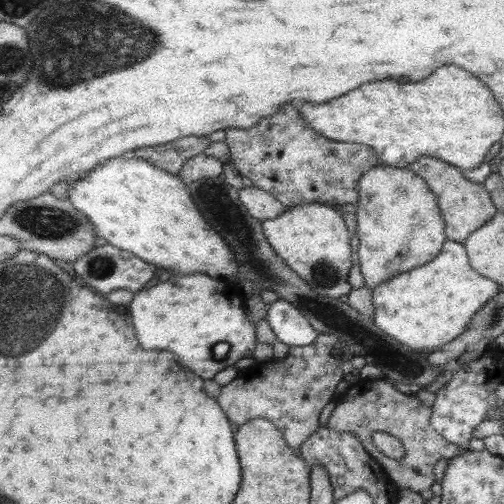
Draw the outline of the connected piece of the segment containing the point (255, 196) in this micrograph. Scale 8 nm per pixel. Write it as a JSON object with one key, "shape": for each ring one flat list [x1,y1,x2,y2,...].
{"shape":[[243,187,239,191,240,202,250,216,258,220,272,220,278,218,286,207,278,202,269,192,258,187]]}

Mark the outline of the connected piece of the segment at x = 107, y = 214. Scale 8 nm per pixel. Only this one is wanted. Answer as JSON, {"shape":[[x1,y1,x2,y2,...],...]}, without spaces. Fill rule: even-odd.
{"shape":[[121,155,109,158,82,174,80,181,71,183,67,199,90,220,97,236,115,248,129,252,156,268,164,268,173,277,202,272,212,279,231,281,238,275,235,254,202,216,186,185,179,175,162,170,148,160]]}

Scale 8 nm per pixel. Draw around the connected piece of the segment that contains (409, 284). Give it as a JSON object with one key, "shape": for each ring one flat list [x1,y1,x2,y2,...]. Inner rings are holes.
{"shape":[[446,239,434,260,378,284,372,293,372,319,378,328,412,350,431,353,466,331,474,314,500,288,470,267,463,244]]}

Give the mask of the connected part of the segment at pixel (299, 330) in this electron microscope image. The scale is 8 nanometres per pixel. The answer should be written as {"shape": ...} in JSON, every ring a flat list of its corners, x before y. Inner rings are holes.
{"shape":[[283,299,268,305,267,321,277,340,289,347,312,344,320,335,295,306]]}

